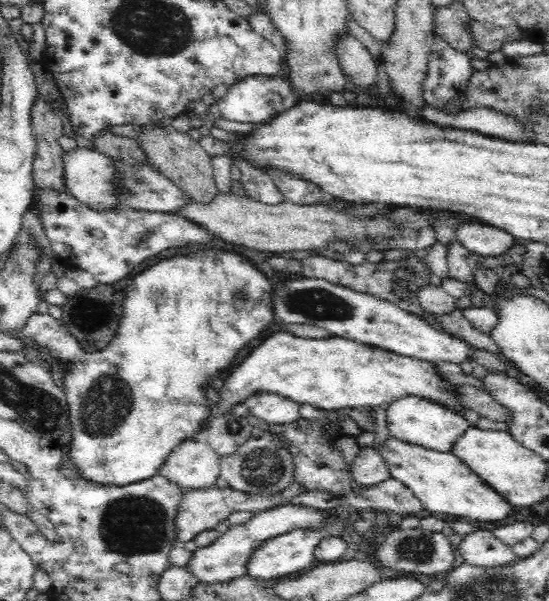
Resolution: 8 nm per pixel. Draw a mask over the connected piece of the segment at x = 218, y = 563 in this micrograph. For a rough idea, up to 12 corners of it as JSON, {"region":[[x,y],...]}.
{"region":[[291,503],[256,512],[184,565],[198,583],[249,576],[264,541],[322,526],[335,511]]}

